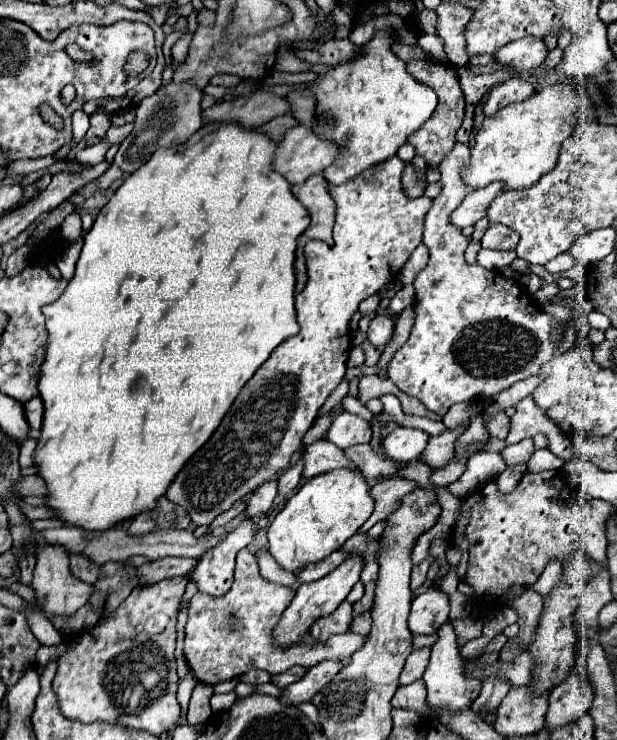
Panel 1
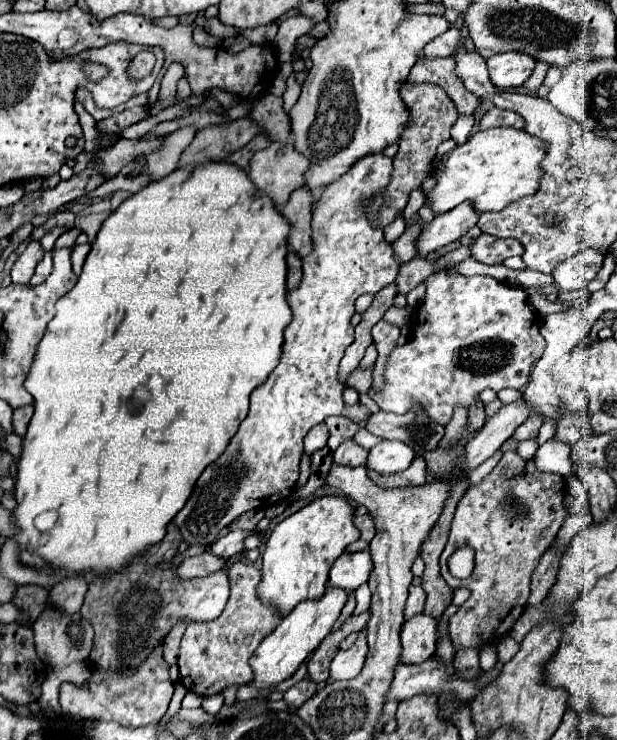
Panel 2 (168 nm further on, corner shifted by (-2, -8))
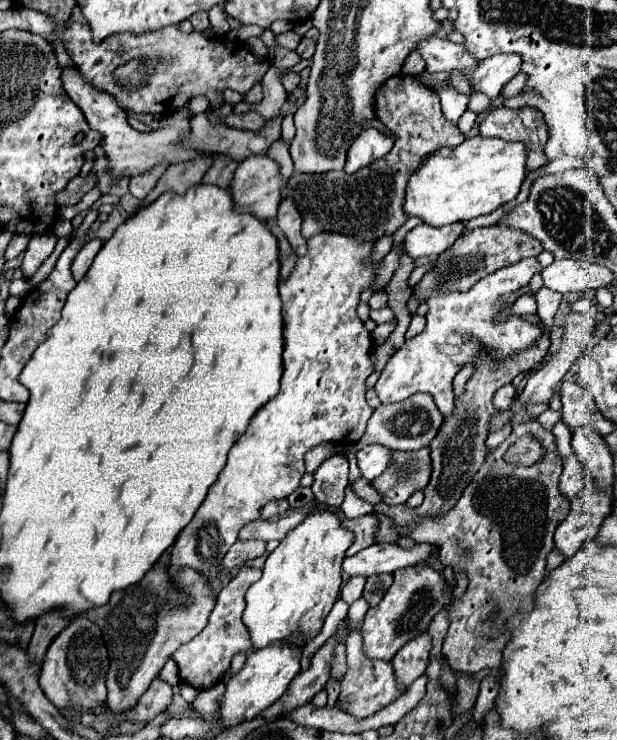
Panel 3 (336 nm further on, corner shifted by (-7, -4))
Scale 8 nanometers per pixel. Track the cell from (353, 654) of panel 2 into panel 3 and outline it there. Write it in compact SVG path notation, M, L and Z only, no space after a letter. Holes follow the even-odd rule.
M412 566L394 572L394 584L384 594L382 602L376 608L370 608L362 624L364 654L368 658L392 660L394 654L416 634L428 630L430 620L448 604L450 584L428 566Z

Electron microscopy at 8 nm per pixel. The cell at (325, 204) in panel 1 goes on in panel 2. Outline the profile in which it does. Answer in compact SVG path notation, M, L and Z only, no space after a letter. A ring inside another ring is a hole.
M303 186L291 194L291 198L287 200L287 204L281 210L281 214L291 224L289 246L301 258L313 250L313 244L311 244L311 206L313 206L313 194L309 188Z

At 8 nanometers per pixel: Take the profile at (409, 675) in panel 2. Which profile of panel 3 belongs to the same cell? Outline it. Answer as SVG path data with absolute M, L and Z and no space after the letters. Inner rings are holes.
M352 628L346 636L346 660L348 660L348 672L342 680L340 700L344 702L344 710L354 714L356 718L366 718L366 716L376 714L380 708L388 706L390 702L394 702L396 698L400 698L404 694L404 688L400 688L396 682L392 662L364 658L362 636L360 636L360 630L356 630L356 628Z

